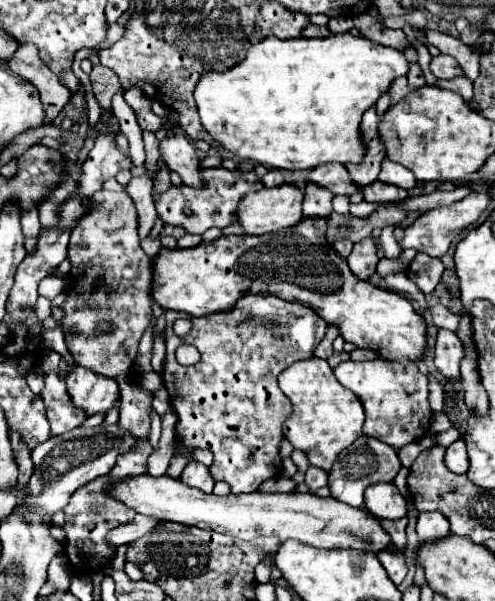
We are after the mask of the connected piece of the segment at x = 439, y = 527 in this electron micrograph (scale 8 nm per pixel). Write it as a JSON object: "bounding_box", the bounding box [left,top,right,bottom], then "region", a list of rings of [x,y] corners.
{"bounding_box":[416,512,450,544],"region":[[[420,512],[416,532],[418,532],[418,538],[422,544],[430,544],[430,542],[450,536],[448,520],[444,520],[444,516],[440,516],[440,512]]]}

